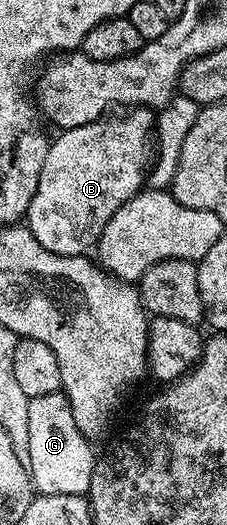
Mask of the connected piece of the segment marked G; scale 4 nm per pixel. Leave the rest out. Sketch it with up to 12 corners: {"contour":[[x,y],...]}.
{"contour":[[66,397],[28,402],[30,462],[39,495],[84,496],[93,446]]}

